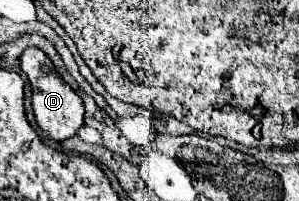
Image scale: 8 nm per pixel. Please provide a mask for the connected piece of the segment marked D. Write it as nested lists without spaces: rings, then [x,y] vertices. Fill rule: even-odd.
[[[29,47],[21,55],[21,69],[25,71],[29,83],[31,83],[31,101],[33,101],[33,113],[37,119],[37,125],[55,141],[63,141],[77,133],[77,129],[83,125],[83,101],[81,97],[61,79],[61,75],[55,71],[51,59],[45,57],[41,49]]]

